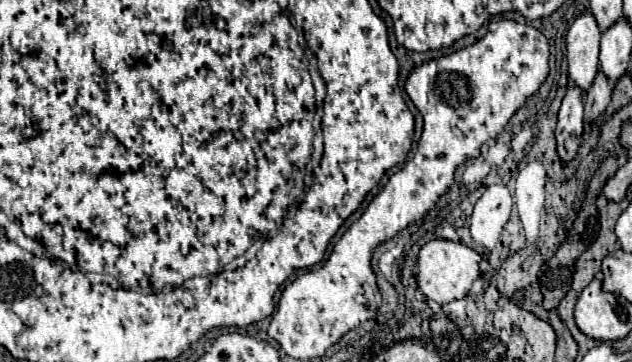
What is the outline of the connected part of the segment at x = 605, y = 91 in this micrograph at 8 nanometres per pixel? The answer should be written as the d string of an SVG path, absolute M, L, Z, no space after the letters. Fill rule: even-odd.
M603 74L595 76L595 82L591 84L591 90L585 94L585 122L593 122L609 104L611 100L611 82L603 78Z

